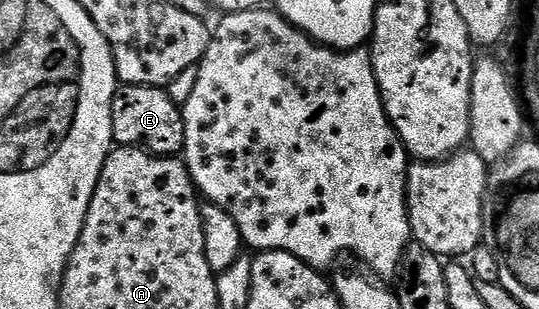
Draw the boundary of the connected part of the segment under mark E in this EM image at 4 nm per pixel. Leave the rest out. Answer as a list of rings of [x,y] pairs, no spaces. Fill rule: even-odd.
[[[120,85],[112,100],[112,140],[117,146],[144,149],[156,157],[176,157],[184,151],[184,114],[159,85]]]

